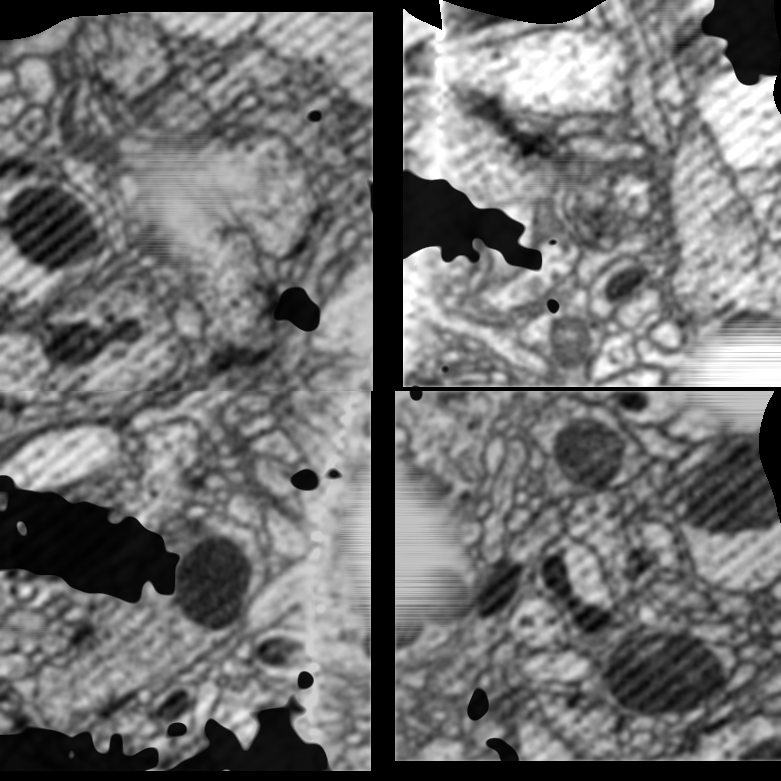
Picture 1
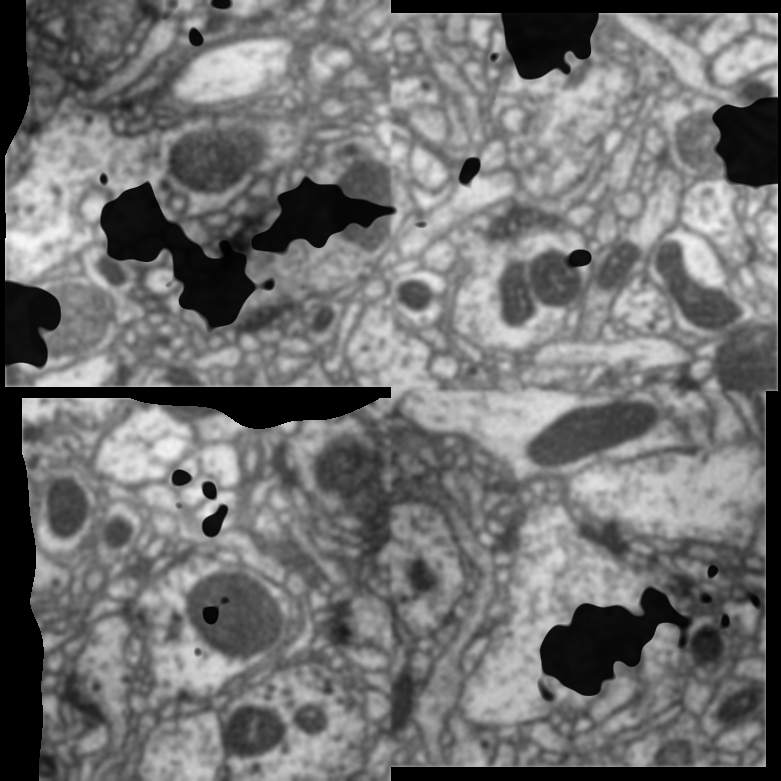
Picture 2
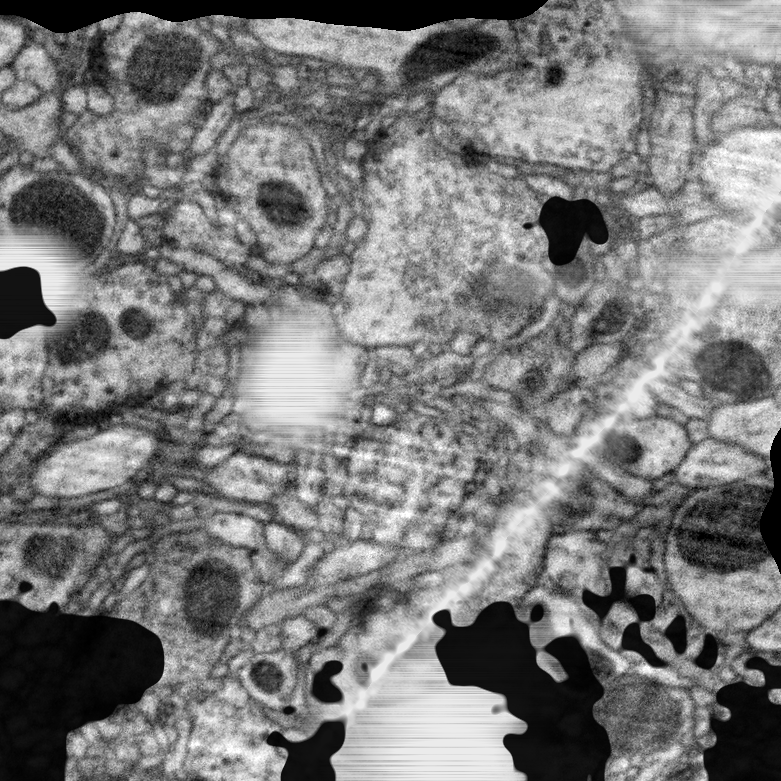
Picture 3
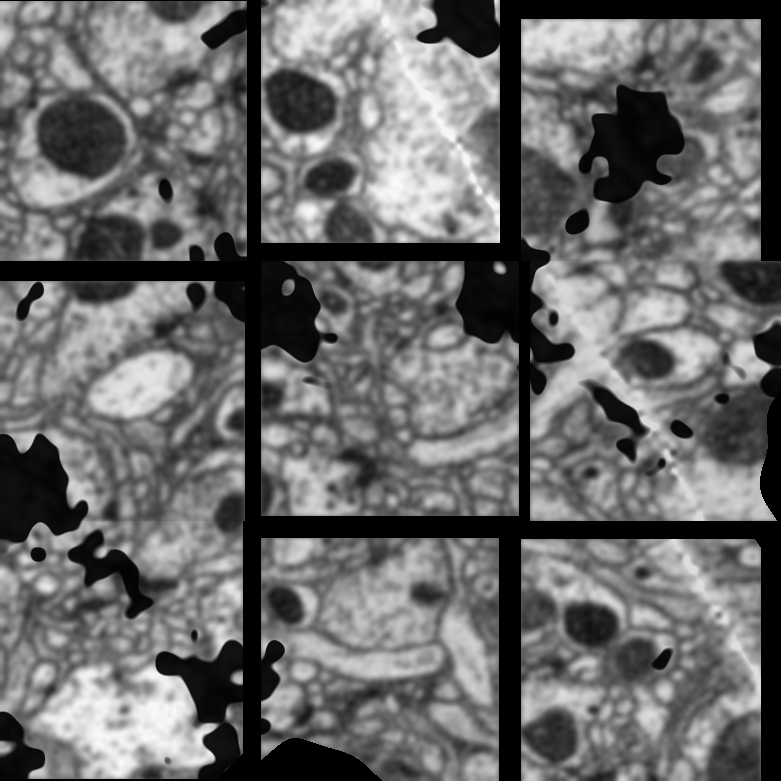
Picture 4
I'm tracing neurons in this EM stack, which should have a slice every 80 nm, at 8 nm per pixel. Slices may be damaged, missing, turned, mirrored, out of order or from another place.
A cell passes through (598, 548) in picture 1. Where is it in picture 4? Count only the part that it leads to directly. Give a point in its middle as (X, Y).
(595, 480)

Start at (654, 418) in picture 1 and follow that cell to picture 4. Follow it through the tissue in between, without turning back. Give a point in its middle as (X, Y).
(665, 358)

